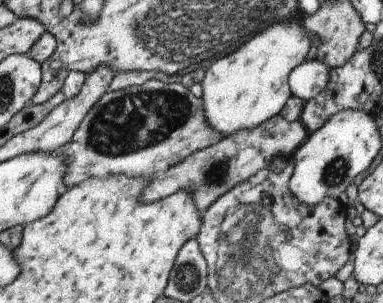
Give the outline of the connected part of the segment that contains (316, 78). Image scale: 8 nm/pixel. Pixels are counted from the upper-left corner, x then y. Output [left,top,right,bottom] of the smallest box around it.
[288,59,330,102]

